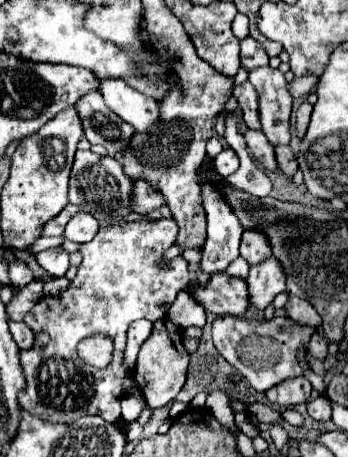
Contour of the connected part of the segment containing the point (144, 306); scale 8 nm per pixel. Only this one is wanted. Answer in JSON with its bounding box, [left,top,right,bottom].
[19,217,191,423]

